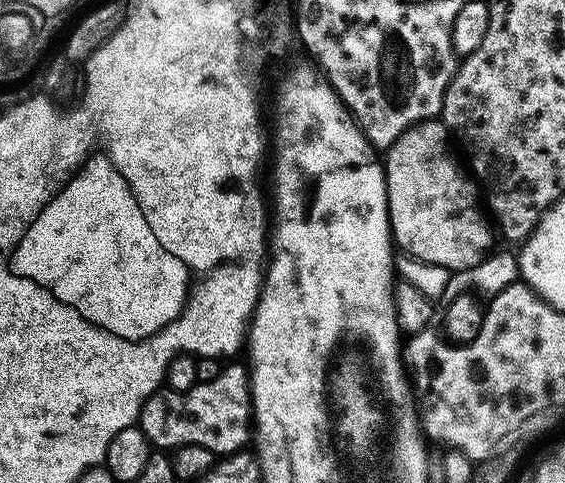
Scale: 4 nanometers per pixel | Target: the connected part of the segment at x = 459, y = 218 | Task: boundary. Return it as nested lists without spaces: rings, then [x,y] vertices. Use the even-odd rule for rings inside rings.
[[[426,120],[407,128],[384,151],[389,229],[394,243],[400,249],[402,246],[406,255],[452,272],[469,272],[494,249],[495,230],[485,219],[482,199],[477,199],[478,183],[467,170],[465,175],[449,151],[449,138],[451,131],[444,121]]]

